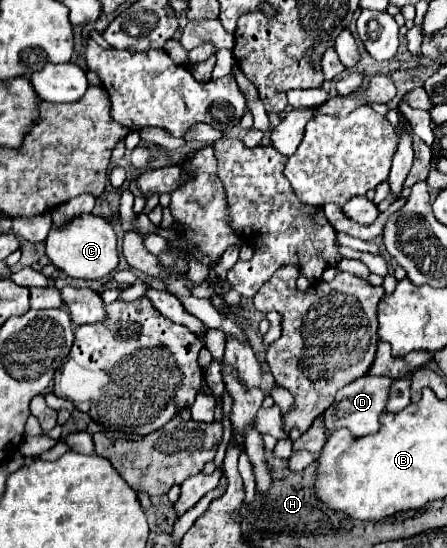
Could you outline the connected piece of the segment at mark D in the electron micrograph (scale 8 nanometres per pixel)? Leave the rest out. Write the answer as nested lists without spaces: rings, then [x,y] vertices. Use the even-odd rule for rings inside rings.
[[[365,376],[359,378],[345,388],[341,388],[333,400],[333,404],[325,410],[325,426],[333,432],[339,428],[349,428],[353,436],[365,436],[365,434],[375,434],[379,432],[379,416],[385,412],[387,406],[387,396],[391,392],[393,380],[387,376]]]

